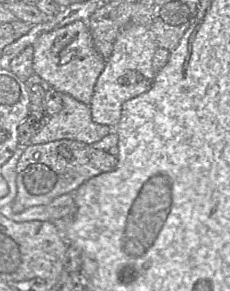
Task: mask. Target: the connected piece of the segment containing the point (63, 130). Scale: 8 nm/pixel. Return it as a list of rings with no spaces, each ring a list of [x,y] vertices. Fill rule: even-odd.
[[[64,94],[61,111],[52,117],[47,117],[45,125],[30,139],[29,145],[63,139],[93,145],[113,131],[115,128],[93,121],[90,105]]]

